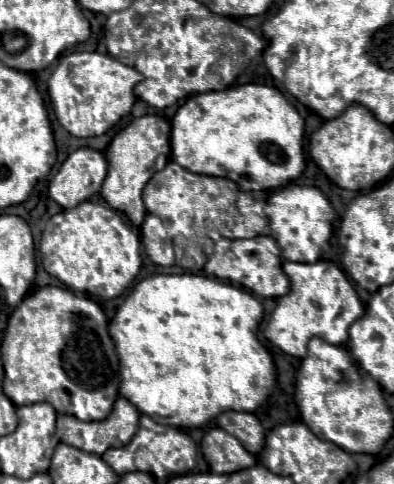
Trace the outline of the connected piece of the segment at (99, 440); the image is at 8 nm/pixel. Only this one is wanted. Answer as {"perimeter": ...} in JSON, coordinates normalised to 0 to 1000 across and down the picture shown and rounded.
{"perimeter":[[[302,820],[292,829],[282,857],[261,870],[206,870],[185,857],[145,857],[145,903],[170,919],[185,919],[206,932],[241,936],[241,940],[261,940],[282,924],[322,919],[322,911],[332,911],[348,886],[353,886],[353,849],[317,820]]]}

